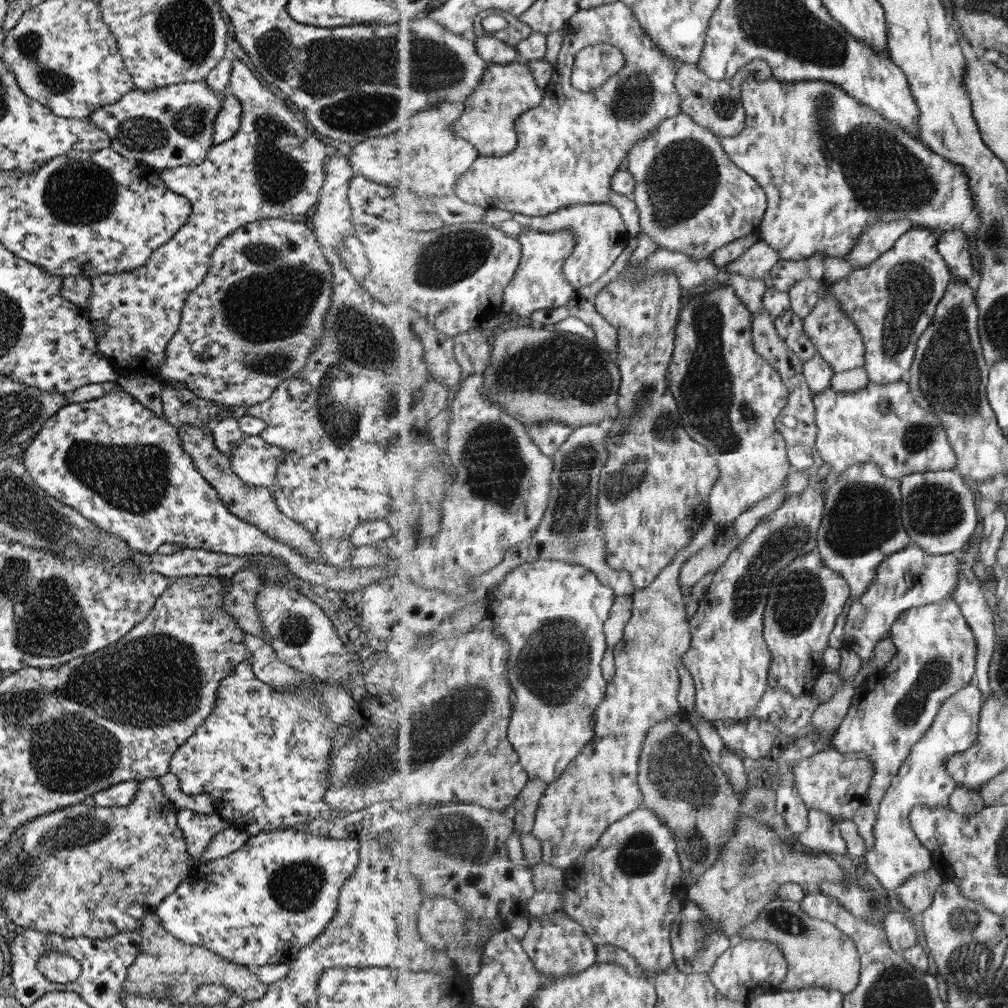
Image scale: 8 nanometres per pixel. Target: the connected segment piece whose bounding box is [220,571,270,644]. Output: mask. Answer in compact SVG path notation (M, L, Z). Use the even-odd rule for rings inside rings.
M250 571L233 574L231 586L223 597L220 606L241 627L244 633L258 636L265 644L270 638L261 626L254 600L260 586L259 577Z

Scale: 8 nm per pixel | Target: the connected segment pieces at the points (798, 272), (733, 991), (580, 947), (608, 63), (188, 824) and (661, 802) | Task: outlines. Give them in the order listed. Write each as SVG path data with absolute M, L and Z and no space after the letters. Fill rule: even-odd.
M817 252L809 259L791 261L780 258L769 274L769 282L774 288L783 292L789 292L796 282L806 278L822 280L825 274L823 260L829 255L825 252Z
M747 939L733 943L718 958L709 975L725 999L750 1005L754 995L777 991L787 978L787 970L789 964L779 946L768 941Z
M565 910L530 916L530 930L521 942L527 955L535 963L535 969L539 973L556 976L556 978L562 978L568 974L577 976L597 963L598 946L591 941L583 926L571 918Z
M608 43L590 45L575 57L572 82L575 88L591 93L603 89L611 77L626 65L626 56L619 47Z
M179 809L176 821L184 836L186 851L192 858L201 856L211 838L228 824L216 810L209 814L193 815L190 810Z
M680 715L660 722L649 730L640 757L638 779L645 794L644 806L653 809L673 828L686 886L695 884L713 868L722 848L734 838L742 814L768 824L786 844L798 846L797 834L787 826L783 815L778 813L777 790L751 786L745 798L739 798L735 786L710 750L707 750L703 739L690 721L686 722ZM759 804L764 804L762 811L757 809Z

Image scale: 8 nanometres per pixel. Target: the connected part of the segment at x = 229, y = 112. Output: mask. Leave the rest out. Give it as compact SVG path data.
M227 89L221 94L221 110L213 119L212 145L231 138L240 125L241 108L237 98Z

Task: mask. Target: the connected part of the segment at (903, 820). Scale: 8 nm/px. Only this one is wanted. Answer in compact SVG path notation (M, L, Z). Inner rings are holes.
M976 680L946 700L934 724L914 746L910 757L903 763L902 769L880 802L874 826L875 844L873 848L869 846L864 858L867 869L885 889L895 891L911 875L935 867L934 854L919 840L910 816L917 806L939 809L949 804L950 796L959 784L955 777L947 774L946 764L951 756L966 752L978 741L983 705L983 691L978 687Z

